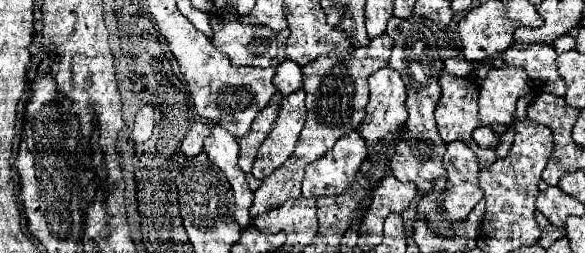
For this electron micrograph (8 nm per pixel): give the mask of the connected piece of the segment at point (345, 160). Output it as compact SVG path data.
M354 131L344 135L342 139L338 139L338 143L320 159L316 159L314 163L310 163L306 167L306 177L302 181L302 195L304 197L320 197L320 195L342 195L346 193L352 183L358 177L358 169L364 163L364 159L368 157L368 147L364 137Z

